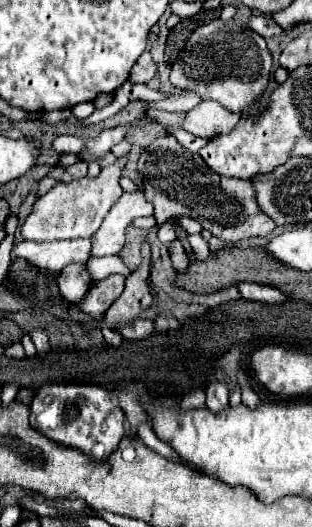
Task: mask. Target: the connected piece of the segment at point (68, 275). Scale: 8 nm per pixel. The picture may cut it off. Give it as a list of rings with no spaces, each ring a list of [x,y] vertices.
[[[87,262],[67,264],[61,270],[57,284],[59,284],[59,292],[61,292],[63,298],[67,298],[69,302],[79,302],[85,296],[89,284],[91,284]]]

